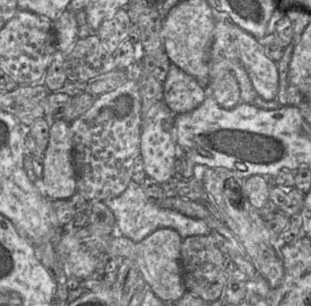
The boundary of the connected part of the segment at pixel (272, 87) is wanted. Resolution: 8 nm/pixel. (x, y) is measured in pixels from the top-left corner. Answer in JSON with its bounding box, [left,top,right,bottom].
[233,24,279,101]

